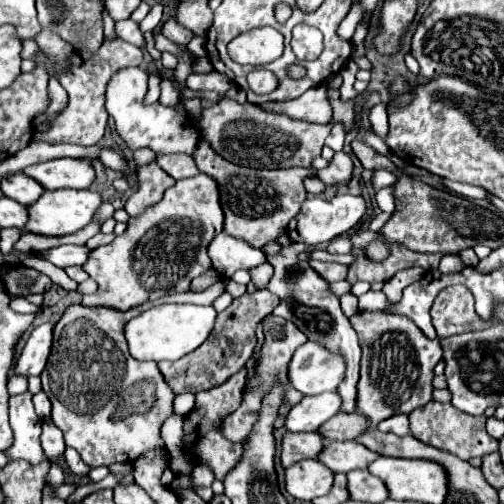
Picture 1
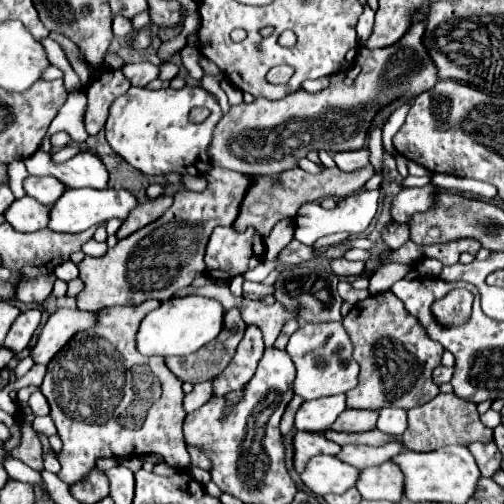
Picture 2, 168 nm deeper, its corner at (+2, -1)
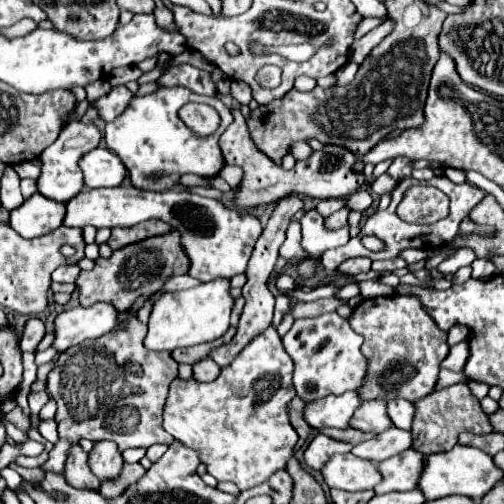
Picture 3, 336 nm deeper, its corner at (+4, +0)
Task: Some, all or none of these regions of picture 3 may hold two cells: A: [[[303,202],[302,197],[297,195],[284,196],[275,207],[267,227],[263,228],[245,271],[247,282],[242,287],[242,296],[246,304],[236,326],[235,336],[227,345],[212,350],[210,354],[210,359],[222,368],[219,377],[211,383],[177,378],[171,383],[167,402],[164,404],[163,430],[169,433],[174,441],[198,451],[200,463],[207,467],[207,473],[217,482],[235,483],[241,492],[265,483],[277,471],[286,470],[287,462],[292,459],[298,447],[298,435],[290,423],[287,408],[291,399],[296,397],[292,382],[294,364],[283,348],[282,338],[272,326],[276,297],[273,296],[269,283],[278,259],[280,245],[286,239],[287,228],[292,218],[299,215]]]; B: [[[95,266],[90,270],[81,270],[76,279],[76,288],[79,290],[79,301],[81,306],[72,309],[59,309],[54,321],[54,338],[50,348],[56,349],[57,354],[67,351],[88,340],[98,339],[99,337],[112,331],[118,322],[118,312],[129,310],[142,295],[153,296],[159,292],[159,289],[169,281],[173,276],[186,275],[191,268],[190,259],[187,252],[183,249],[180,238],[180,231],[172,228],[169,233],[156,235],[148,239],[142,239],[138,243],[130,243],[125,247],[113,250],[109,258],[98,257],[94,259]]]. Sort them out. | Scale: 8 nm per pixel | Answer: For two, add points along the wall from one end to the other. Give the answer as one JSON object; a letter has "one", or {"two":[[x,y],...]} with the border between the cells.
{"A":{"two":[[272,326],[257,334],[226,366],[221,367]]},"B":{"two":[[81,306],[88,306],[94,302],[103,301],[111,303],[118,311]]}}

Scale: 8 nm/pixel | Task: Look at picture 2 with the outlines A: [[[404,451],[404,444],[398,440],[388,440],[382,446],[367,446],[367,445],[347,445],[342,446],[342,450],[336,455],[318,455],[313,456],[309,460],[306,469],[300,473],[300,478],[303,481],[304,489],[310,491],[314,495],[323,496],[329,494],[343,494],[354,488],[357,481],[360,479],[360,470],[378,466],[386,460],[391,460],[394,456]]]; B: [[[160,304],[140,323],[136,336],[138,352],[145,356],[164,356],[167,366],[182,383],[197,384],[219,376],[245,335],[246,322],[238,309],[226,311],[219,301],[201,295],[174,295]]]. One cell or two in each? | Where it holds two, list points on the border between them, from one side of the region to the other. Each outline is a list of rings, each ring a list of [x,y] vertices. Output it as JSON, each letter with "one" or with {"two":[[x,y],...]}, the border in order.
{"A":{"two":[[336,454],[339,459],[351,463],[359,470]]},"B":{"two":[[225,310],[223,327],[215,339],[187,355],[172,354],[165,357]]}}

